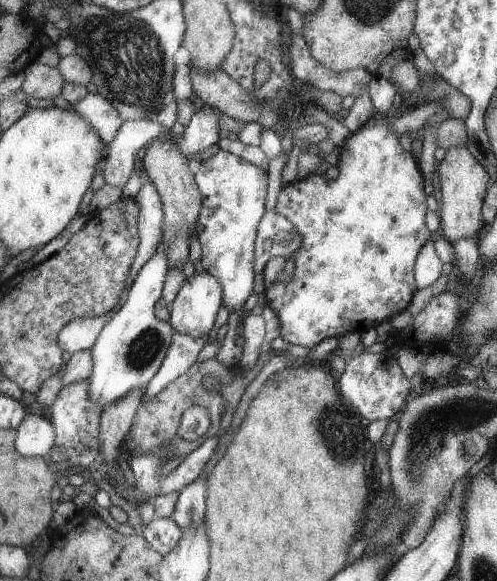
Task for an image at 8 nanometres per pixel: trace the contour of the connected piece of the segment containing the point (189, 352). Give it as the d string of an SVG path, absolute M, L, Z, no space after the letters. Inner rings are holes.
M172 329L171 346L168 347L167 356L163 360L158 373L142 390L140 404L152 399L156 393L160 393L166 385L169 385L185 373L195 363L195 359L204 345L204 337L191 337L187 334L178 333Z

